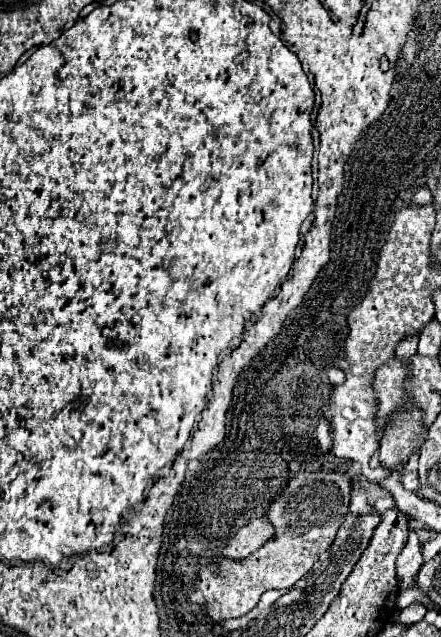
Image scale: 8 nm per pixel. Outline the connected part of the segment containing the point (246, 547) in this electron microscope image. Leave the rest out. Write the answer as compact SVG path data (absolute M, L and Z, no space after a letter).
M251 519L245 527L241 527L229 539L229 543L221 551L221 557L241 561L241 559L249 557L255 549L259 549L267 539L271 539L271 533L273 533L273 529L271 529L271 525L267 525L267 521Z

